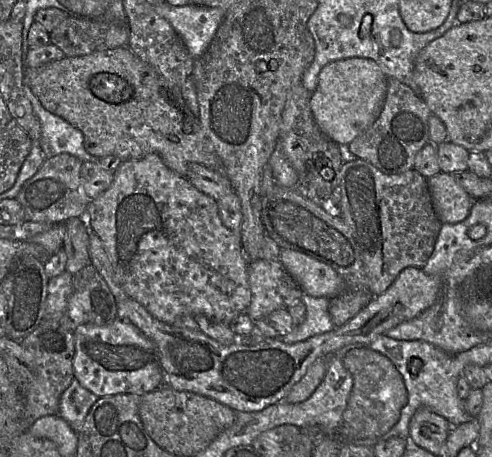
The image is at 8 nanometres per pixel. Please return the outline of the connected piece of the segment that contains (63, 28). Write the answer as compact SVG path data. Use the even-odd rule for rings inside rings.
M67 17L49 33L50 44L60 49L66 57L79 57L98 51L127 47L130 29L126 22L96 21Z

